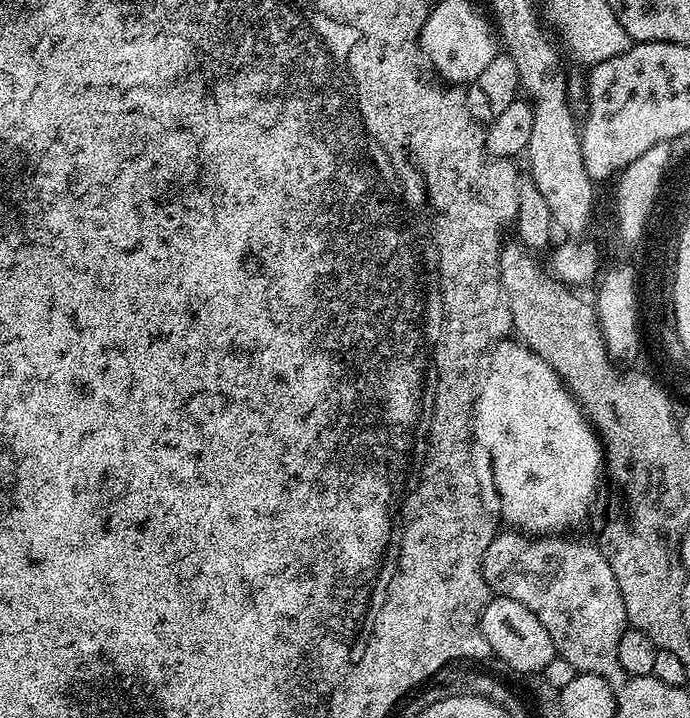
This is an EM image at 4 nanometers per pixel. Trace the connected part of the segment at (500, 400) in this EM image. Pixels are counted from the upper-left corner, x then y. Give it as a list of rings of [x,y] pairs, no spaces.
[[[505,339],[491,349],[491,356],[488,377],[476,393],[474,440],[492,459],[492,480],[500,495],[500,512],[508,523],[505,525],[525,534],[567,533],[572,530],[568,528],[578,527],[587,518],[600,492],[600,475],[606,472],[600,437],[559,374],[527,344]]]

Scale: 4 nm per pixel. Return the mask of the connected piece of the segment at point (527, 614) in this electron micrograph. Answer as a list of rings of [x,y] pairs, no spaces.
[[[493,595],[480,615],[480,629],[488,643],[489,653],[497,656],[508,668],[516,672],[543,673],[545,666],[554,659],[556,647],[542,622],[522,602],[514,602],[514,598]]]

